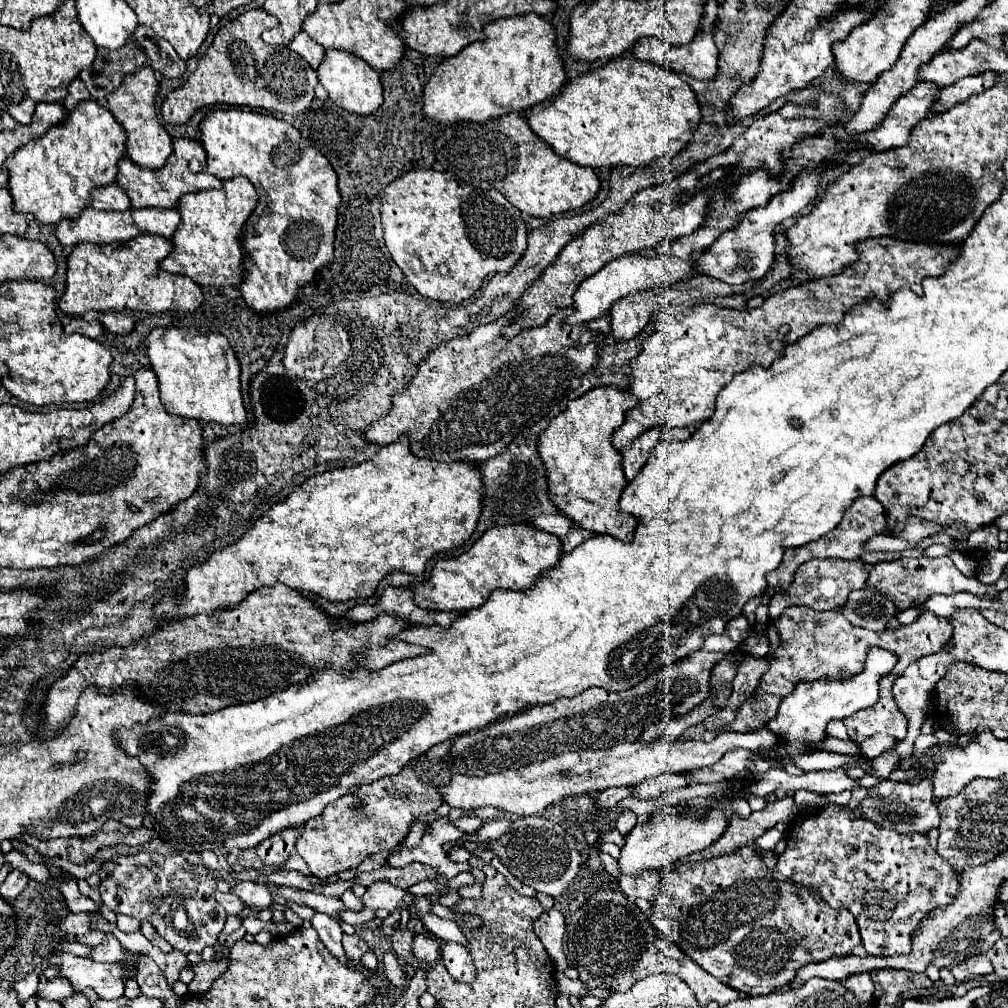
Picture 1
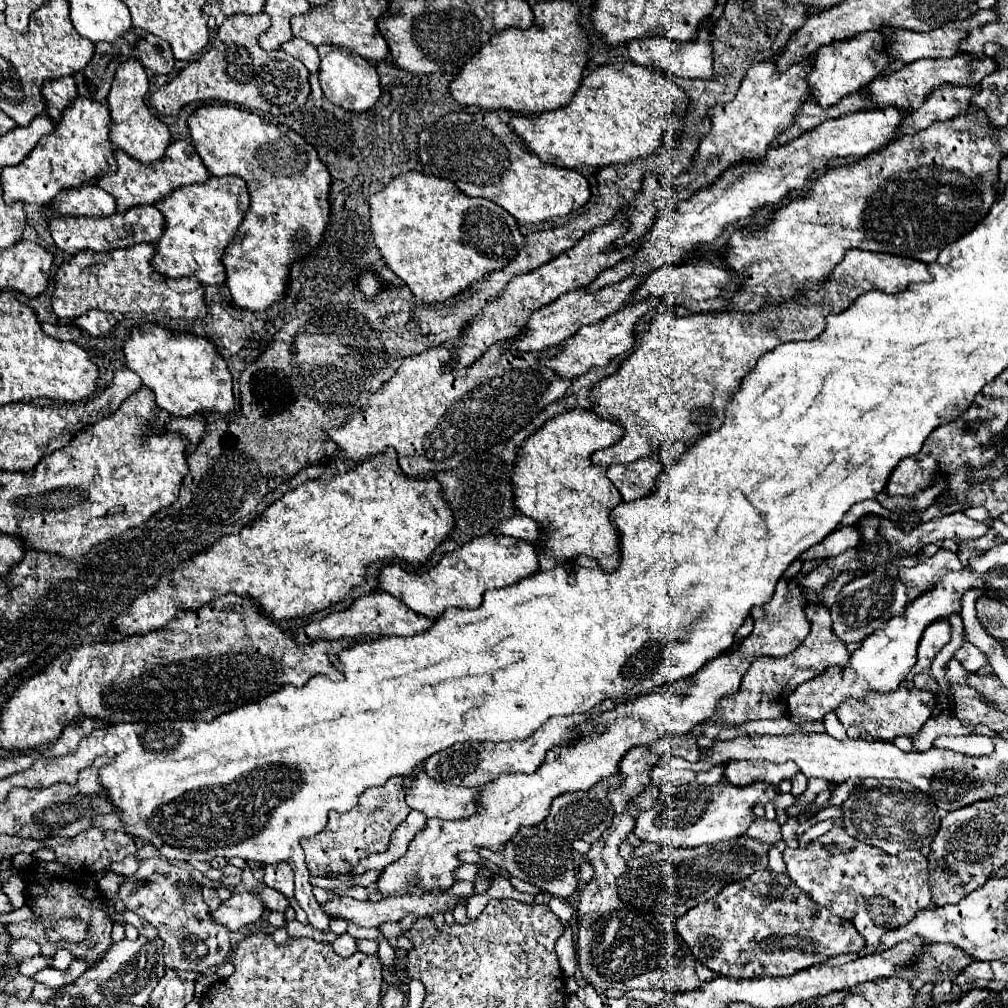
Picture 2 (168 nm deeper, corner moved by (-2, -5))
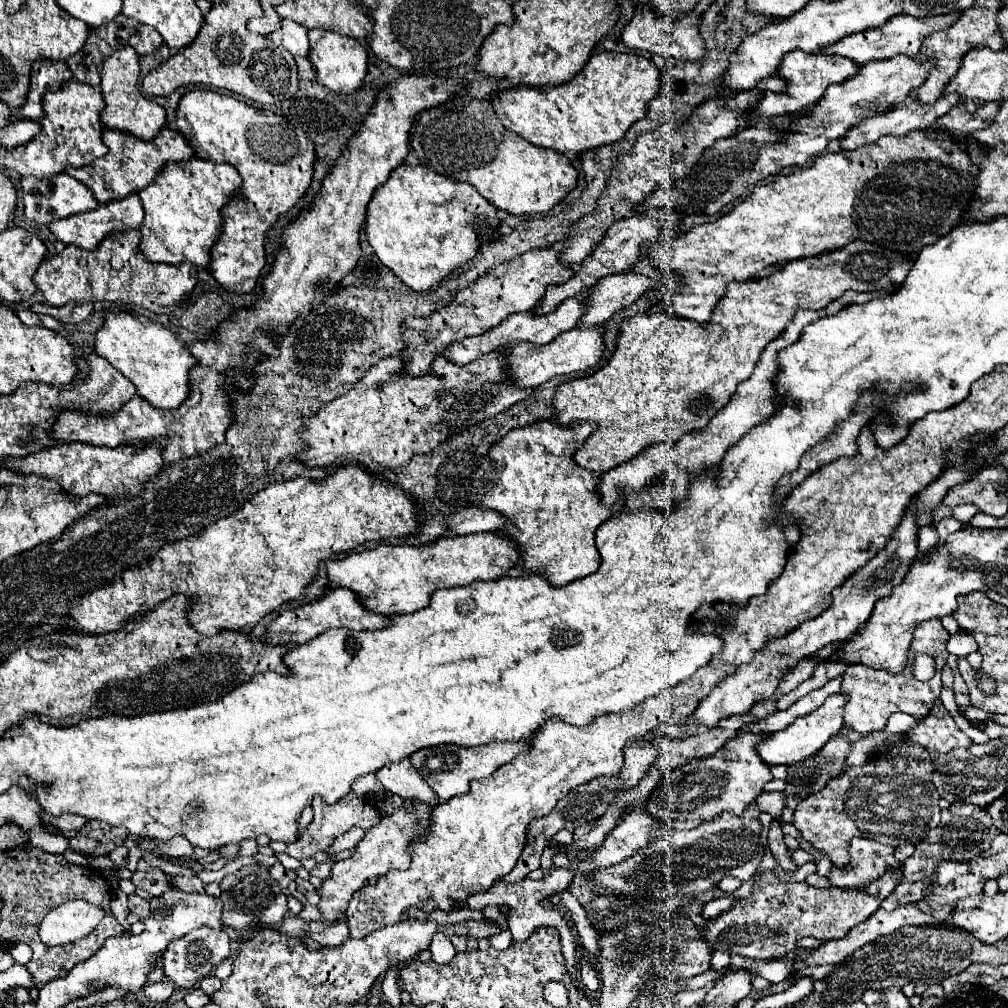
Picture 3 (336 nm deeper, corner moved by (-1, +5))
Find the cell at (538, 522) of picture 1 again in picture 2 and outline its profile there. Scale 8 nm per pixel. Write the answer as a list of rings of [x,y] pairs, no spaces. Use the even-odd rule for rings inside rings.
[[[515,515],[513,519],[505,519],[505,523],[499,523],[497,531],[493,533],[517,537],[529,543],[537,543],[541,539],[541,527],[531,517],[525,517],[525,515]]]

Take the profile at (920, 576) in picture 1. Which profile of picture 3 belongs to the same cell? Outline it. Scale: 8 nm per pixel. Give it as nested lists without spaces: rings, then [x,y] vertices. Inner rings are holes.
[[[944,517],[938,525],[936,525],[936,531],[938,531],[938,535],[940,535],[940,539],[938,539],[938,543],[936,543],[936,551],[946,543],[946,537],[950,535],[950,533],[956,533],[958,529],[962,527],[962,523],[960,521],[956,521],[956,519],[952,519],[952,517]]]

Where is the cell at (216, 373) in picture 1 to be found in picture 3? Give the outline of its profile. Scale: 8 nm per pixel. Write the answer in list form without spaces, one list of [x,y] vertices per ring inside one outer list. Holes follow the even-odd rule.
[[[130,313],[108,315],[104,327],[96,333],[96,353],[124,373],[136,385],[138,395],[158,409],[176,409],[190,395],[190,371],[198,359],[176,333],[158,321],[138,319]]]

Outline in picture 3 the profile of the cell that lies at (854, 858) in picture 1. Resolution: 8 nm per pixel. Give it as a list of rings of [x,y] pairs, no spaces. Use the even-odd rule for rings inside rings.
[[[852,839],[848,847],[850,863],[842,869],[832,865],[826,879],[838,889],[864,889],[872,881],[880,879],[886,869],[902,867],[902,863],[894,857],[894,851],[894,847],[872,839]]]

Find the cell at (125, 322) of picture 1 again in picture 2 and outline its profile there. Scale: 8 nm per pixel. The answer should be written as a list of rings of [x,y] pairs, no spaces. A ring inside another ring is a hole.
[[[93,309],[93,311],[87,311],[85,315],[73,319],[71,323],[75,327],[79,327],[81,331],[87,331],[93,337],[103,337],[113,329],[113,325],[117,321],[115,321],[115,317],[111,313],[105,313],[101,309]]]

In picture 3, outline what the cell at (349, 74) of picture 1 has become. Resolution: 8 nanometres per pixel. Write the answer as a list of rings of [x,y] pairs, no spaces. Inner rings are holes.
[[[310,29],[308,31],[310,37],[310,55],[308,59],[312,61],[314,69],[316,69],[316,77],[322,85],[326,85],[328,89],[332,89],[334,93],[356,93],[360,89],[360,85],[364,83],[364,77],[368,73],[368,51],[366,47],[352,37],[346,35],[338,35],[332,31],[324,31],[324,29]]]

